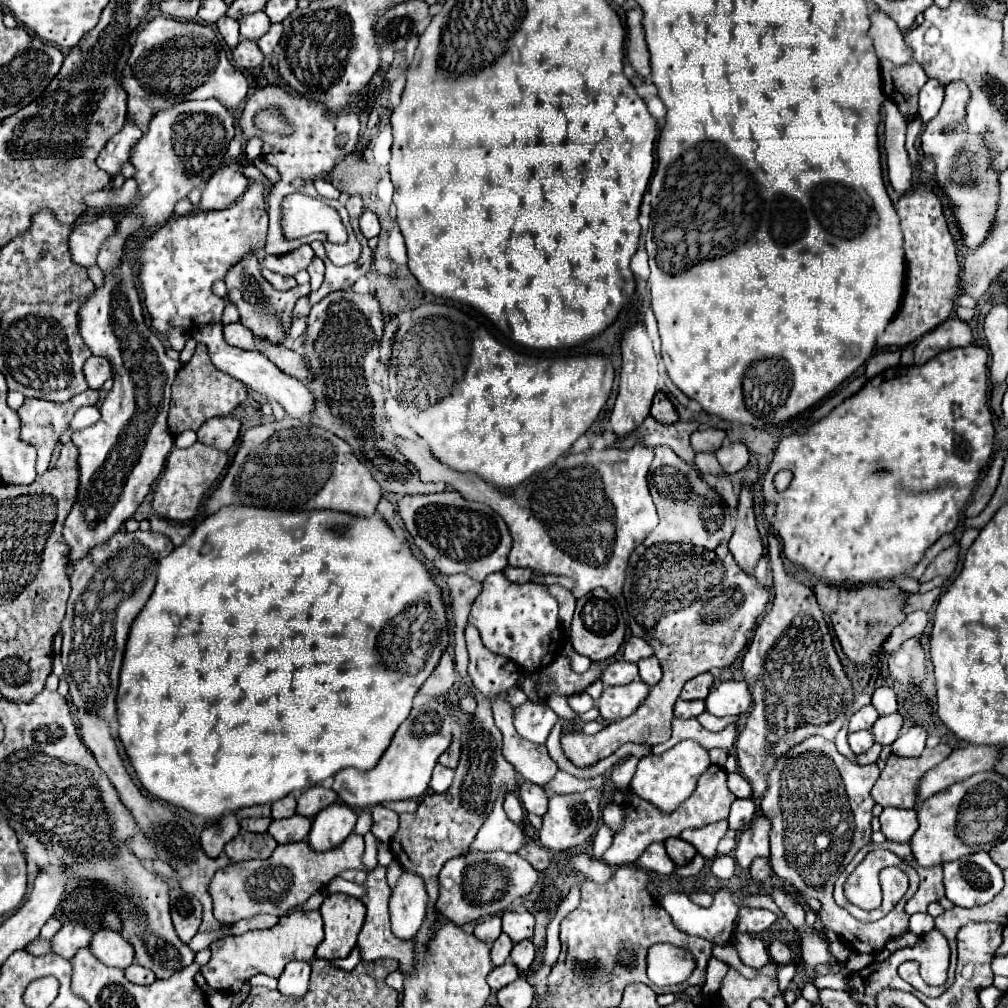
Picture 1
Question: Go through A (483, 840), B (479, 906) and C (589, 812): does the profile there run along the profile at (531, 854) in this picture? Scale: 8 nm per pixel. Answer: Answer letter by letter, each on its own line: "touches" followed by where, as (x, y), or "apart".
A: touches (524, 845)
B: touches (527, 862)
C: touches (541, 845)

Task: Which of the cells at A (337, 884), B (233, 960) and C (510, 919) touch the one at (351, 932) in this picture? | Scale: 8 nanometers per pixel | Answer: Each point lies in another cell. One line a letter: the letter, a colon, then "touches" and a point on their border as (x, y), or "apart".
A: touches (344, 894)
B: touches (323, 930)
C: apart

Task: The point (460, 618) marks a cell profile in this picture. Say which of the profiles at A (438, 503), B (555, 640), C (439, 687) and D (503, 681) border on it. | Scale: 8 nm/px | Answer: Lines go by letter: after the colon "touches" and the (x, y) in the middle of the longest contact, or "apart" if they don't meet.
A: touches (467, 576)
B: touches (473, 602)
C: touches (455, 669)
D: touches (466, 649)

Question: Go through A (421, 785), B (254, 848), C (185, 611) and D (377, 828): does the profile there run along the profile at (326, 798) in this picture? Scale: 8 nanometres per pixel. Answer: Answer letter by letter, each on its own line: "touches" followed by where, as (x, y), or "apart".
A: touches (336, 793)
B: apart
C: touches (311, 786)
D: apart

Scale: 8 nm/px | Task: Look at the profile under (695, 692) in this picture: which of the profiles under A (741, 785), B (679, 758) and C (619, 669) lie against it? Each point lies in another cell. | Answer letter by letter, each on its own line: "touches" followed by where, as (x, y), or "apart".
A: apart
B: apart
C: apart

